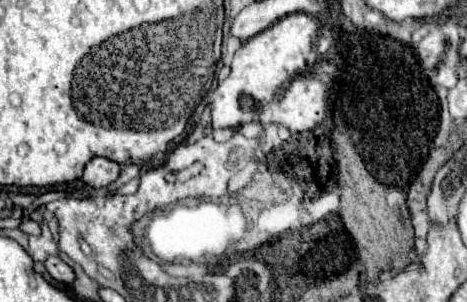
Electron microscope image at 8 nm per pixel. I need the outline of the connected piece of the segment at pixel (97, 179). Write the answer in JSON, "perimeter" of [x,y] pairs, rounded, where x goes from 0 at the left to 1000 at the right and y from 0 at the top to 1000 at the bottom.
{"perimeter":[[[201,523],[184,563],[180,563],[180,583],[176,596],[188,609],[188,616],[201,616],[201,623],[223,623],[231,616],[236,603],[244,603],[257,576],[257,550],[231,523]]]}

